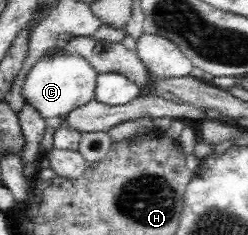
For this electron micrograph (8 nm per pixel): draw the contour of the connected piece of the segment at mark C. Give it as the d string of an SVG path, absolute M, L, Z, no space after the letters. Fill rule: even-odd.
M45 55L33 64L23 81L21 96L23 96L24 105L32 105L45 121L55 123L63 120L77 107L82 107L95 99L94 89L97 75L94 67L82 55Z

